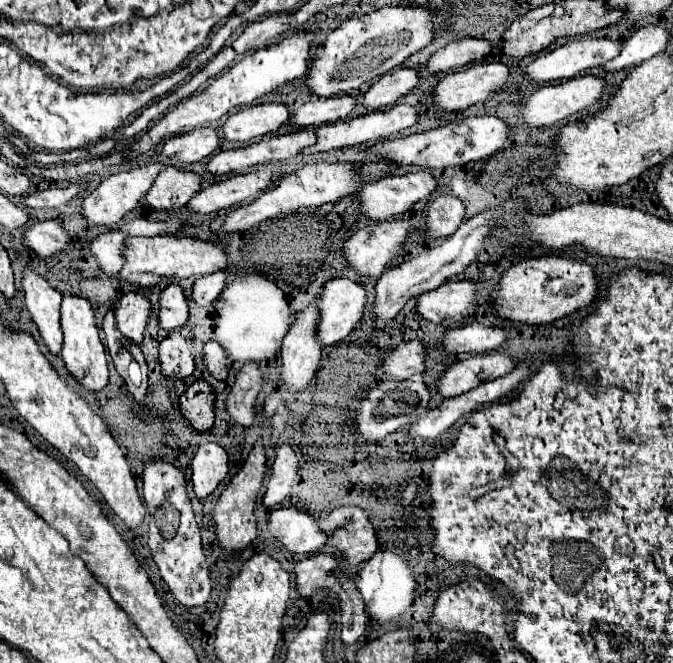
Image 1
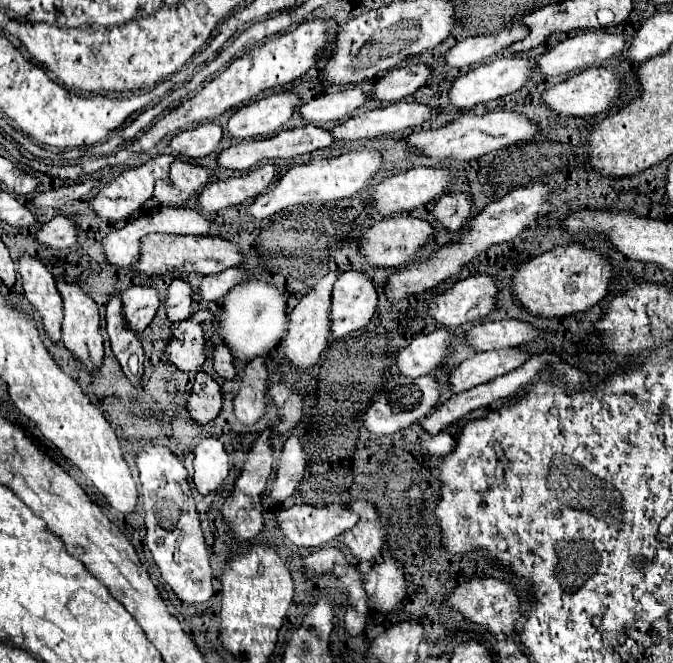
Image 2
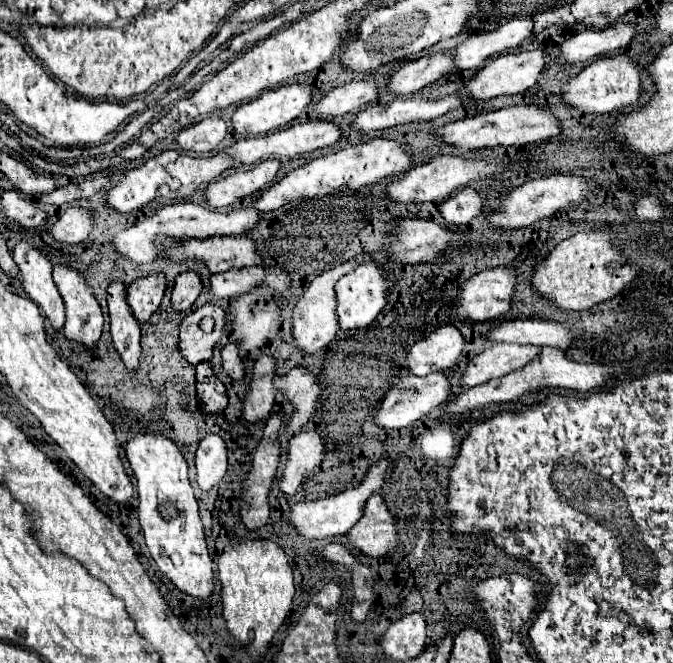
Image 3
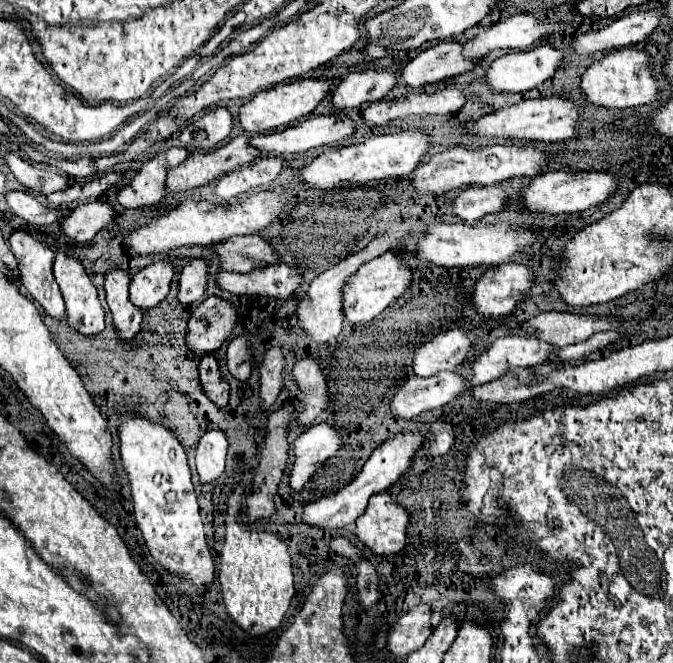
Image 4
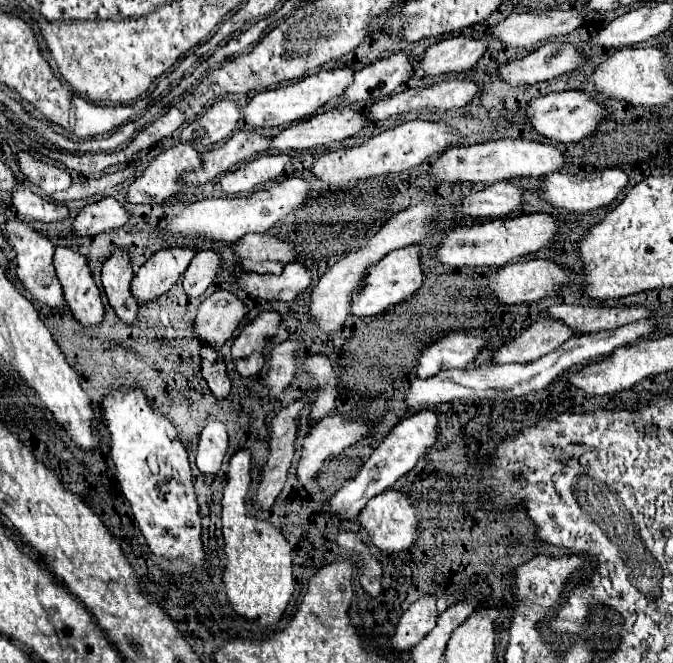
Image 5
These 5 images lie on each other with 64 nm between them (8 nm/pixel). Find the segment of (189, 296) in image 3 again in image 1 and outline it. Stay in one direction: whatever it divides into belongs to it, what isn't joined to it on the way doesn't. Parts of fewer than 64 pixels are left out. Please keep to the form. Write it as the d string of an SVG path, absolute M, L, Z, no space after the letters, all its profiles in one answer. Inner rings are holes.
M170 284L160 292L160 310L158 310L158 326L162 330L182 328L188 320L188 302L184 290L178 284Z

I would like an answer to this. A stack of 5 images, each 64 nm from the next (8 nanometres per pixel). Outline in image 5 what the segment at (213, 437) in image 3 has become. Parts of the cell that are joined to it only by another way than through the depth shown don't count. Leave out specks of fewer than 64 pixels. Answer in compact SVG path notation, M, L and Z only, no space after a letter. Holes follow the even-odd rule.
M210 418L198 442L198 454L196 454L198 470L202 474L216 474L222 466L226 448L228 448L228 434L224 424Z

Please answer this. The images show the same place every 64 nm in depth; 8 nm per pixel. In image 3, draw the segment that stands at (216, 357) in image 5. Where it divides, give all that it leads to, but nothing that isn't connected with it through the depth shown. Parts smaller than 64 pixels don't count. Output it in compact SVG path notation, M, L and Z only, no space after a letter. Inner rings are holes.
M202 362L196 366L196 398L200 404L200 410L206 414L220 414L226 404L226 388L224 384L214 376L208 362Z

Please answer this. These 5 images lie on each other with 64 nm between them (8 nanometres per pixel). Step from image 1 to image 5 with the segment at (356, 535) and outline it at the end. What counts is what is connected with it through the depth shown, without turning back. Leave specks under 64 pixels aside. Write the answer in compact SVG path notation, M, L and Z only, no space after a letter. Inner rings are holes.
M386 490L372 500L368 500L366 508L358 516L358 524L368 532L370 542L382 552L400 552L406 550L418 536L418 510L410 504L406 494Z

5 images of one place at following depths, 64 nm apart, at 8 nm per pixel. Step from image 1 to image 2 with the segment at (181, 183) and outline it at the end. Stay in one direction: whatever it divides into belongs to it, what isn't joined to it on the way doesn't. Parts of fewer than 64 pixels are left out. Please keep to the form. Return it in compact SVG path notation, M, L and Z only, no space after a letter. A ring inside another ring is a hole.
M174 160L170 164L168 180L156 182L154 200L160 206L182 206L208 182L208 176L210 170L204 166L192 166L186 160Z

